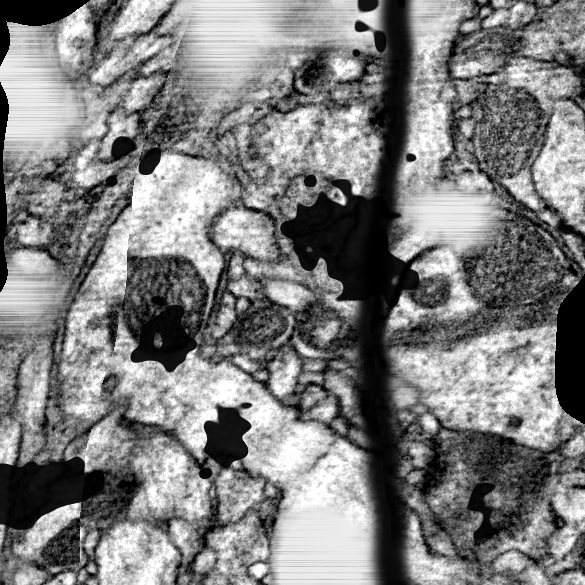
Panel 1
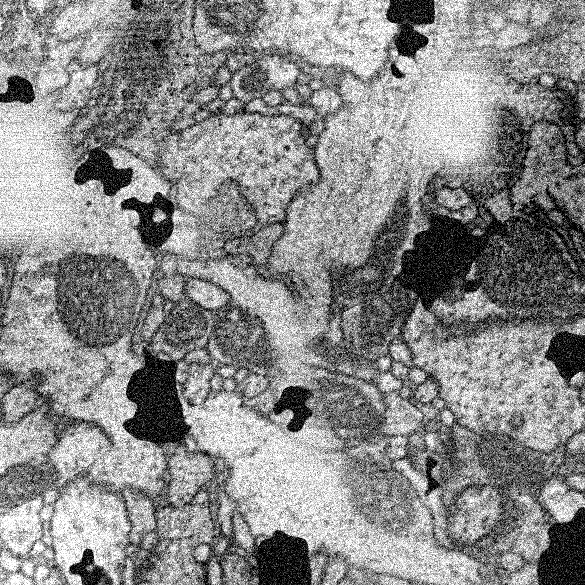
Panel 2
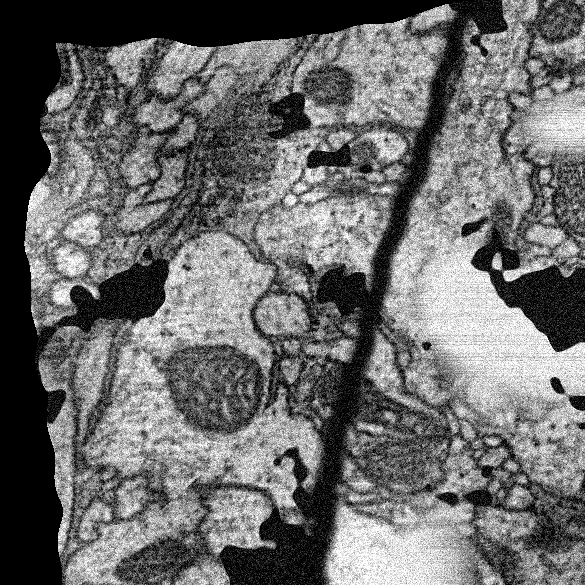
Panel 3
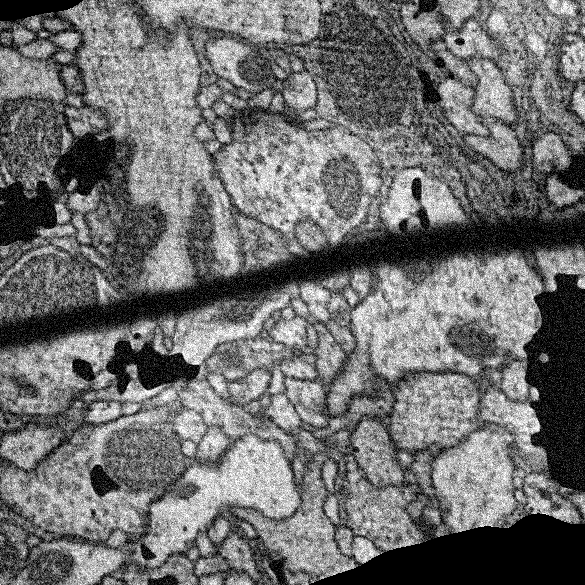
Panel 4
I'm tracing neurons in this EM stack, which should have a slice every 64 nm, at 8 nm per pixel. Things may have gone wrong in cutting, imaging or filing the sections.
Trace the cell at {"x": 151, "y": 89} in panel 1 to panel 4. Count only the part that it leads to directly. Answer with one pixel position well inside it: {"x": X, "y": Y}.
{"x": 453, "y": 65}

